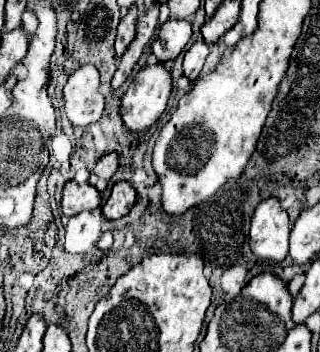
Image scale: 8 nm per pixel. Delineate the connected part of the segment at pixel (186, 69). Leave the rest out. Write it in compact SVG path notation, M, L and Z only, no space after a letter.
M197 41L195 45L191 45L191 49L185 53L183 59L183 73L189 81L195 81L199 77L199 71L205 63L205 57L209 53L209 47L203 41Z

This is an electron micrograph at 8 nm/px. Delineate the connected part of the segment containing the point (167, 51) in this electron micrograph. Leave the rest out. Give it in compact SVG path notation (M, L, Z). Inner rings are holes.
M169 19L167 23L161 25L159 35L151 45L151 51L157 55L159 61L169 61L169 59L175 59L183 51L189 39L191 39L191 23Z

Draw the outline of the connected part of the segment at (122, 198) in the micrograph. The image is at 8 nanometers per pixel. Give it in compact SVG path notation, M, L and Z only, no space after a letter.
M119 181L113 185L111 197L103 205L103 215L107 219L121 219L129 213L129 209L135 205L137 193L129 181Z

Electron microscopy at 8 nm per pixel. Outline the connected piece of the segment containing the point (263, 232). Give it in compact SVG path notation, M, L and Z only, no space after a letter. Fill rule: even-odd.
M269 197L261 201L251 219L251 251L259 259L281 263L289 251L289 231L291 223L279 199Z

